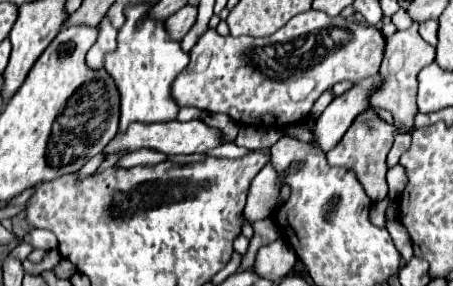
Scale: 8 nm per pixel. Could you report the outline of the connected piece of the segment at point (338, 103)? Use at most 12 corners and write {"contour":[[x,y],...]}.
{"contour":[[365,77],[335,97],[315,125],[325,153],[365,113],[381,77]]}

